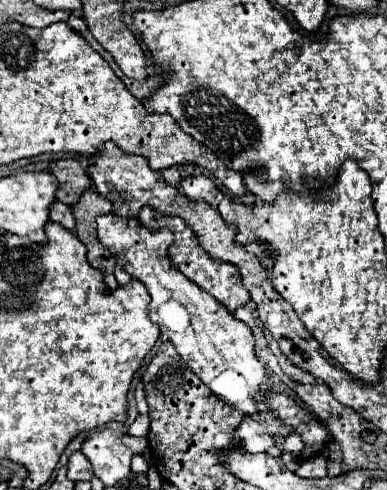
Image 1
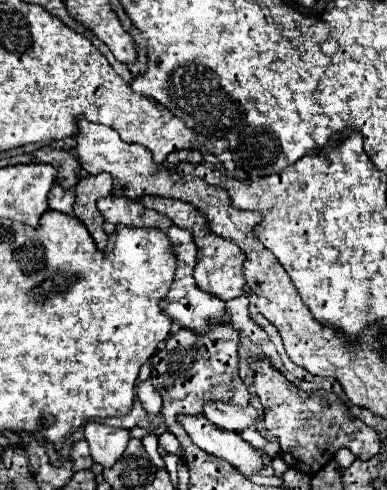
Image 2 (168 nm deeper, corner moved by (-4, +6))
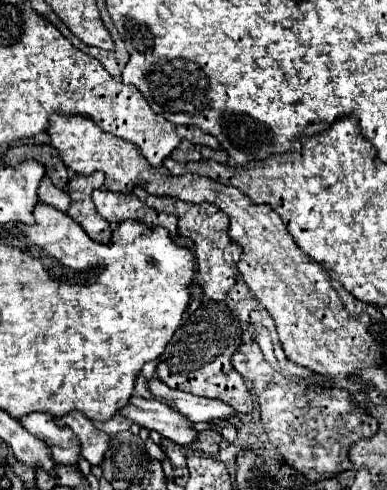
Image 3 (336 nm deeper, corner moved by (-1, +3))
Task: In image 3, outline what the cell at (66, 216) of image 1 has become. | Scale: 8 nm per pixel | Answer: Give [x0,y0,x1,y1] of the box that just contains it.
[38,177,70,211]

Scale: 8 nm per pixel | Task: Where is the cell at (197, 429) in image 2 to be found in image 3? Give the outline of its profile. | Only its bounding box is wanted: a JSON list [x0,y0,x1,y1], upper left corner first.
[118,395,198,445]

